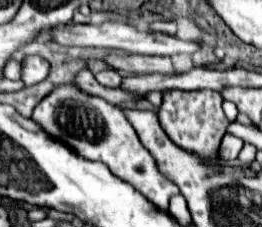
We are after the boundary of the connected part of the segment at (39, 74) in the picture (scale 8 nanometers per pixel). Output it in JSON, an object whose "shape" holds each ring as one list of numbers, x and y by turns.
{"shape":[[26,56,22,62,22,82,24,86,34,86,48,76,48,62,40,56]]}

